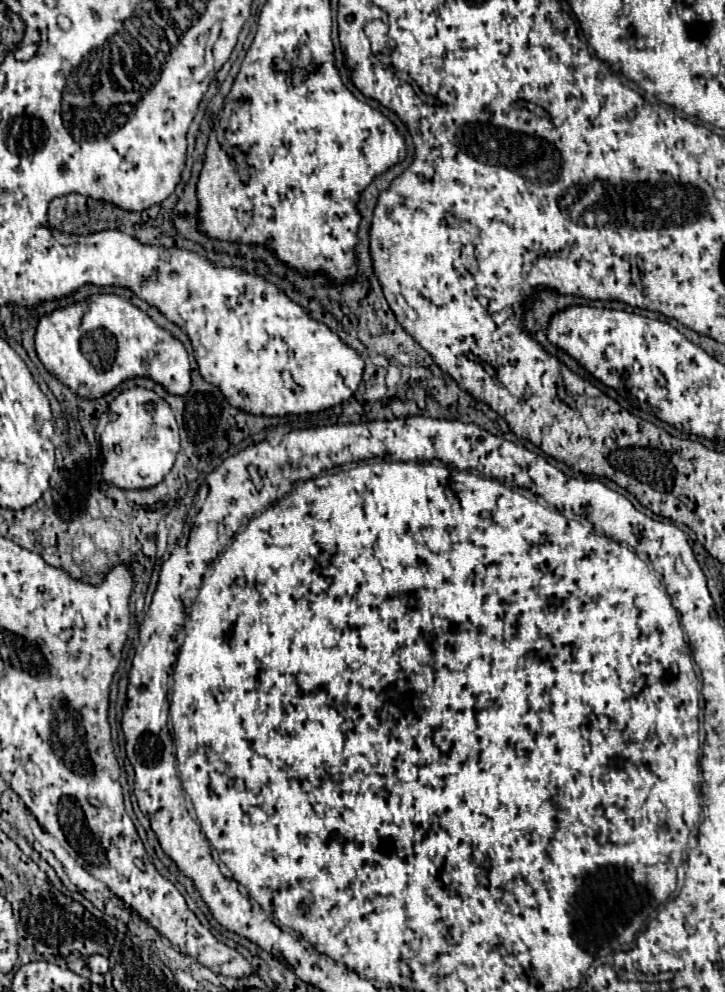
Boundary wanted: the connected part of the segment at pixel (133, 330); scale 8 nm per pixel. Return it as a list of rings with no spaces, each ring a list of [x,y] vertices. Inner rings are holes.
[[[92,294],[82,302],[44,314],[36,328],[36,354],[50,374],[82,398],[104,396],[122,380],[134,376],[148,376],[172,394],[182,396],[190,390],[190,360],[184,344],[168,330],[160,328],[144,310],[116,294]]]

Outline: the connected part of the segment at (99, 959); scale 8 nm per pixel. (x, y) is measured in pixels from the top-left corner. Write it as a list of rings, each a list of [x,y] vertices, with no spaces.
[[[102,954],[86,956],[86,966],[88,966],[92,972],[96,972],[96,974],[106,974],[106,972],[112,970],[110,960],[108,960],[106,956],[102,956]]]

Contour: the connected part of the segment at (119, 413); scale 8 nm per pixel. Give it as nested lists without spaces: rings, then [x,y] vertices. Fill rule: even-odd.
[[[134,386],[120,392],[96,426],[96,444],[102,450],[102,476],[106,482],[124,490],[162,482],[180,450],[178,428],[172,408],[154,390]]]

